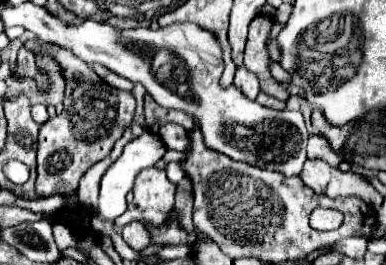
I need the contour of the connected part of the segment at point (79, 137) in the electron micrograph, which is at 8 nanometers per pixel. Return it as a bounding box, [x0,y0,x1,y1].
[24,39,136,197]

